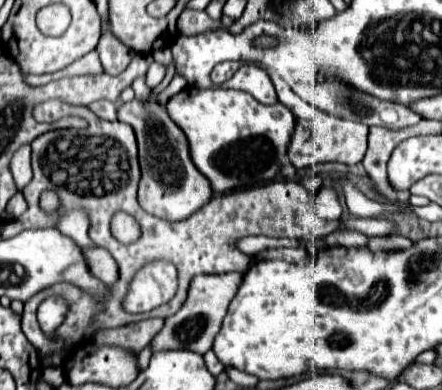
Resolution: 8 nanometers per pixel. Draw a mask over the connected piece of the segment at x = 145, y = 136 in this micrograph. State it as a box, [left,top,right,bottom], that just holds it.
[118,93,212,221]

